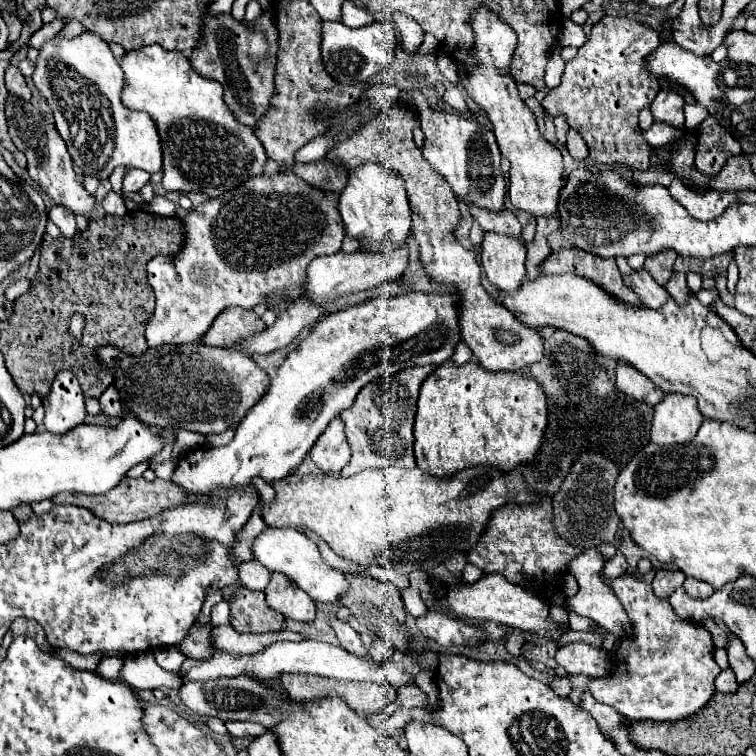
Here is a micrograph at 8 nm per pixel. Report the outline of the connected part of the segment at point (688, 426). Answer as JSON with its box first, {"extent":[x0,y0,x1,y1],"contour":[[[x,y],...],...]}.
{"extent":[652,394,704,444],"contour":[[[666,394],[654,408],[652,442],[682,444],[696,436],[704,416],[698,410],[696,398],[688,394]]]}

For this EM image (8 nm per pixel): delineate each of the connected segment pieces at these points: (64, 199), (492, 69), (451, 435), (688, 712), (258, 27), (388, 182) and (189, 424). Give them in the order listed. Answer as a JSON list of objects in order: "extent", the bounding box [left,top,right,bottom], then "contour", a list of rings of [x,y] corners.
[{"extent":[6,94,94,218],"contour":[[[8,94],[6,102],[6,120],[8,120],[8,134],[14,142],[14,146],[26,154],[28,158],[28,174],[32,176],[34,182],[38,182],[42,186],[42,190],[56,202],[56,204],[64,204],[66,208],[70,208],[72,212],[80,212],[86,218],[90,208],[94,208],[94,196],[90,196],[84,186],[76,180],[76,172],[72,166],[72,158],[66,150],[64,140],[60,140],[60,134],[54,126],[50,126],[40,112],[26,100],[16,98],[12,94]]]},{"extent":[458,6,564,216],"contour":[[[488,6],[474,8],[470,14],[470,24],[474,30],[474,46],[470,50],[474,64],[466,68],[458,66],[460,84],[464,86],[466,94],[488,114],[488,120],[494,126],[494,136],[498,140],[500,152],[512,164],[508,172],[510,202],[520,210],[532,212],[534,216],[550,216],[552,212],[556,212],[558,194],[564,186],[564,164],[560,150],[538,132],[536,116],[524,104],[524,100],[518,94],[516,82],[512,80],[510,62],[518,44],[516,32],[504,20],[500,20],[500,16],[492,12]]]},{"extent":[414,360,548,476],"contour":[[[452,360],[436,366],[424,380],[418,396],[418,410],[414,422],[414,454],[416,464],[432,476],[450,476],[460,468],[494,466],[494,468],[520,468],[532,464],[542,444],[548,422],[548,404],[542,386],[520,372],[488,372],[476,362],[456,366]]]},{"extent":[590,576,720,720],"contour":[[[620,576],[614,580],[606,580],[606,584],[614,590],[616,598],[622,602],[630,624],[634,628],[632,638],[622,638],[618,650],[612,654],[612,672],[604,678],[596,678],[590,682],[590,694],[602,702],[612,706],[616,712],[626,716],[628,720],[680,720],[696,714],[714,694],[714,678],[720,674],[720,668],[714,660],[714,642],[710,632],[700,622],[686,622],[676,618],[668,600],[656,598],[652,586],[636,576]]]},{"extent":[190,8,278,130],"contour":[[[208,8],[202,10],[200,22],[200,46],[190,52],[190,64],[204,78],[218,80],[224,86],[224,102],[236,120],[244,126],[256,130],[258,120],[270,108],[270,98],[276,94],[274,74],[278,60],[278,28],[272,14],[262,12],[250,24],[232,18],[230,12],[210,14]]]},{"extent":[340,162,412,252],"contour":[[[366,162],[348,172],[348,184],[340,194],[340,214],[346,224],[346,234],[360,240],[362,250],[390,252],[408,238],[412,212],[404,188],[404,180],[388,166]]]},{"extent":[98,344,270,434],"contour":[[[164,344],[160,348],[150,348],[142,356],[124,356],[116,348],[98,348],[98,358],[106,366],[116,366],[114,386],[120,390],[120,400],[124,410],[136,412],[136,416],[158,430],[192,430],[200,434],[220,434],[228,428],[236,428],[248,410],[264,396],[270,386],[270,376],[250,358],[236,350],[214,348],[206,344]]]}]

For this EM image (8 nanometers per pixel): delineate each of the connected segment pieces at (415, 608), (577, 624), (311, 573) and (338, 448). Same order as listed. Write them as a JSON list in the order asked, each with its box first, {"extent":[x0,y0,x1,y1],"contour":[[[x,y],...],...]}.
[{"extent":[400,586,426,618],"contour":[[[406,586],[400,590],[400,596],[402,596],[402,602],[404,602],[404,608],[416,618],[416,616],[422,616],[426,612],[426,604],[420,596],[420,590],[418,588],[412,588],[412,586]]]},{"extent":[566,608,600,630],"contour":[[[568,608],[566,612],[570,614],[568,618],[570,618],[570,628],[572,628],[572,630],[590,630],[590,628],[594,630],[594,628],[600,628],[600,626],[596,626],[596,622],[592,622],[590,618],[586,620],[586,618],[578,616],[578,614],[576,614],[576,612],[572,612],[570,608]]]},{"extent":[252,528,348,604],"contour":[[[264,528],[252,544],[252,556],[260,564],[264,564],[270,572],[286,574],[292,582],[296,582],[300,588],[304,588],[316,602],[322,602],[322,604],[338,602],[340,594],[346,592],[346,588],[348,588],[344,572],[330,568],[320,558],[318,546],[312,540],[308,540],[306,536],[302,536],[300,532],[296,532],[294,528]]]},{"extent":[310,418,352,472],"contour":[[[334,418],[312,446],[310,458],[324,472],[340,472],[348,464],[350,456],[352,450],[344,436],[344,424]]]}]

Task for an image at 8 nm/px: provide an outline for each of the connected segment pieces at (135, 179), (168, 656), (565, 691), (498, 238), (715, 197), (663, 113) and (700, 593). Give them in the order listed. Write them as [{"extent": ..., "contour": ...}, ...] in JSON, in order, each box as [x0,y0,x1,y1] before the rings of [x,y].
[{"extent":[122,168,150,194],"contour":[[[128,168],[126,176],[124,176],[124,180],[122,180],[122,190],[124,190],[126,194],[138,192],[138,190],[148,182],[148,178],[150,178],[148,172],[138,170],[138,168]]]},{"extent":[154,646,186,672],"contour":[[[172,646],[172,648],[154,650],[154,660],[160,668],[164,668],[168,672],[178,672],[182,662],[186,660],[186,656],[180,650],[176,650],[176,646]]]},{"extent":[552,676,572,696],"contour":[[[556,676],[554,678],[554,682],[552,682],[552,690],[558,694],[558,696],[568,696],[570,694],[570,690],[572,690],[572,684],[570,684],[570,678],[568,676]]]},{"extent":[482,232,526,292],"contour":[[[484,232],[482,266],[496,288],[506,292],[520,288],[526,276],[524,260],[526,244],[522,238],[500,232]]]},{"extent":[666,178,738,222],"contour":[[[666,178],[666,188],[688,210],[688,214],[700,222],[714,220],[724,212],[724,208],[728,208],[728,204],[734,204],[738,200],[734,192],[692,192],[682,186],[680,178]]]},{"extent":[650,88,684,128],"contour":[[[670,88],[660,90],[650,108],[656,122],[668,122],[678,128],[684,126],[684,112],[682,112],[684,98],[676,90],[670,90]]]},{"extent":[684,578,714,598],"contour":[[[686,578],[684,590],[692,598],[704,598],[704,596],[710,596],[714,592],[714,588],[710,584],[704,584],[702,580],[696,580],[696,578]]]}]

